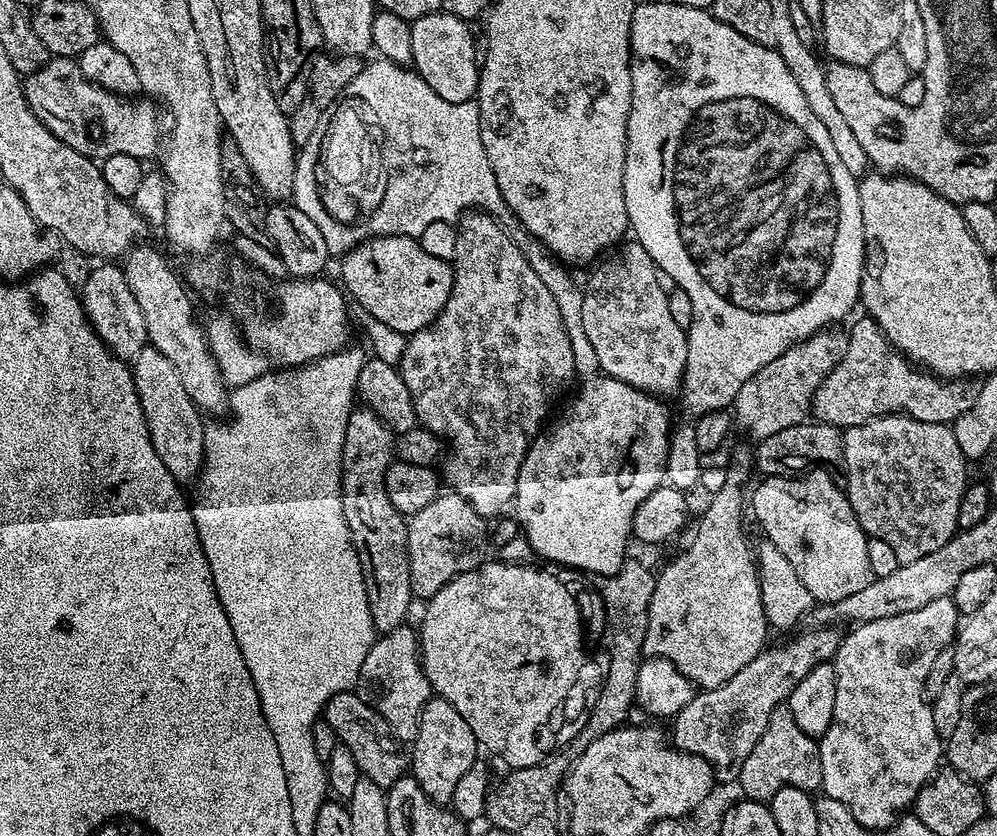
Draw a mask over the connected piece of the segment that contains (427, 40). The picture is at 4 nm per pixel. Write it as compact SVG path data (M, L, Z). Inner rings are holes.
M435 12L411 21L412 25L412 64L417 74L424 79L426 86L446 98L446 102L466 102L476 95L480 81L478 57L476 55L477 37L472 36L469 21L454 14Z

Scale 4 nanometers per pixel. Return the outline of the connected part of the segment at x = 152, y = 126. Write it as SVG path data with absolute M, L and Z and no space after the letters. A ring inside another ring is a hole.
M67 56L52 58L41 69L27 73L23 85L30 110L34 110L39 120L59 140L66 142L66 146L78 150L78 154L89 156L97 162L110 158L110 154L130 154L142 162L148 162L161 147L162 128L160 132L157 105L148 98L131 100L107 92L84 77L75 59Z

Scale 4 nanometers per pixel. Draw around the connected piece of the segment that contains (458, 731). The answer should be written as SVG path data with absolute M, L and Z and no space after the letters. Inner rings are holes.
M439 698L428 700L416 727L416 739L410 744L410 775L435 804L447 805L451 801L454 786L462 774L466 774L466 770L477 763L476 752L478 745L474 730L466 726L466 718L462 718L462 714L458 714L450 702Z

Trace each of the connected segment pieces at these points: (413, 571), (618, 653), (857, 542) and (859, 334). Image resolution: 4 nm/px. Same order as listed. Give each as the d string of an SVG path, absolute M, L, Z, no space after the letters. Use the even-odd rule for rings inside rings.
M448 490L436 496L430 506L418 510L408 520L408 561L413 597L426 602L446 582L462 572L475 572L485 563L484 551L490 548L490 528L458 493Z
M625 559L624 564L609 576L593 575L592 584L604 603L604 620L608 623L608 673L604 676L604 689L592 704L592 713L581 730L581 741L589 744L602 734L621 727L628 711L636 704L636 683L641 666L642 649L648 625L648 607L654 594L657 573L651 572L640 560Z
M812 470L795 478L788 474L766 476L750 492L750 512L756 515L763 535L786 554L798 578L802 578L802 586L820 604L850 598L874 579L870 558L866 558L869 535L862 530L845 489L828 476L824 470Z
M861 315L861 320L853 326L852 332L847 333L848 345L846 354L834 370L820 383L818 390L812 396L810 412L819 423L829 424L841 430L847 430L864 424L876 416L891 416L899 414L909 416L918 422L927 424L951 425L970 406L974 406L974 398L978 398L980 384L972 378L941 378L933 376L931 372L914 366L912 361L890 343L884 336L884 331L876 325L871 316Z

